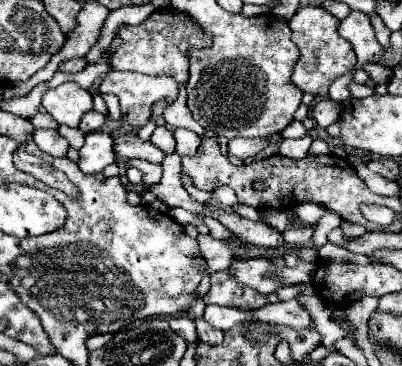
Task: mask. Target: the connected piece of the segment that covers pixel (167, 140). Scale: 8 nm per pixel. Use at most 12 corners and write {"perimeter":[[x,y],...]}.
{"perimeter":[[157,126],[151,142],[171,154],[175,150],[173,132]]}

